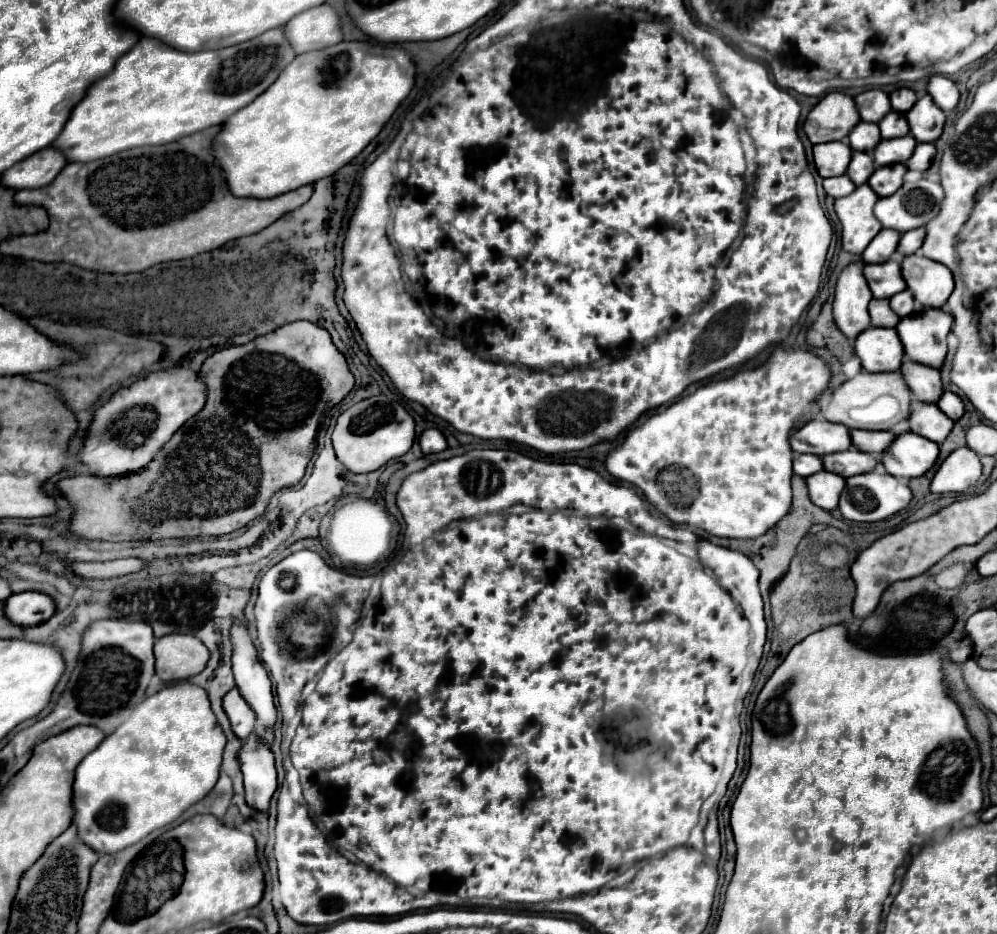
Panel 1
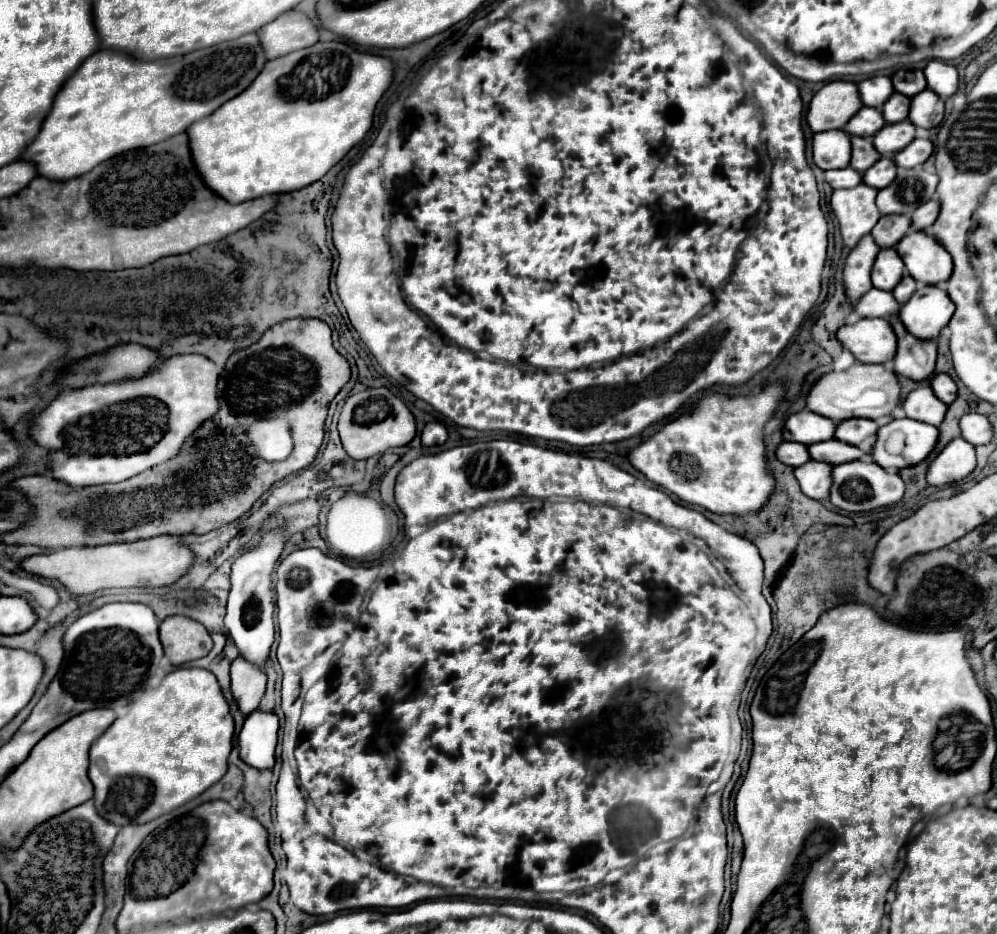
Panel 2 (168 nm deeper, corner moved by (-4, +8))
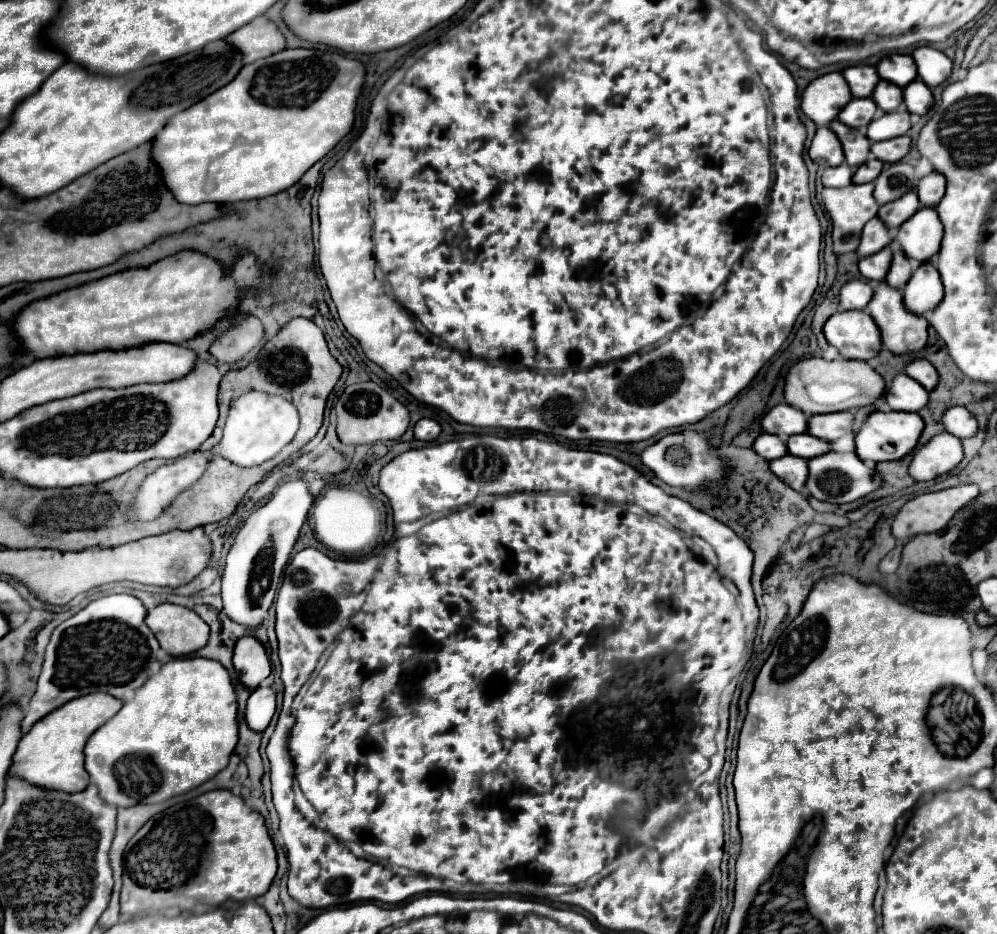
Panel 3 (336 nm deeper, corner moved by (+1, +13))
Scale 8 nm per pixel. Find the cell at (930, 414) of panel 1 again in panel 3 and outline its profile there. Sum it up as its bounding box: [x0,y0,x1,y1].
[885,374,929,412]

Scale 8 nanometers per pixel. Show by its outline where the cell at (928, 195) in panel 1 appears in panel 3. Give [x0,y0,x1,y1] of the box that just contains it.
[875,162,917,206]

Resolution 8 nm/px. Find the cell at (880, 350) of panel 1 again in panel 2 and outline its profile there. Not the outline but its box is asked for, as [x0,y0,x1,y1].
[836,319,898,363]

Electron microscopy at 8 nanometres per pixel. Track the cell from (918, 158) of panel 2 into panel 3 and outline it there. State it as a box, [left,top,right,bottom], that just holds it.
[871,136,911,164]

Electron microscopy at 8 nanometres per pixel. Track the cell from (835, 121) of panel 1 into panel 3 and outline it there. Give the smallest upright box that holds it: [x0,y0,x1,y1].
[801,72,851,126]

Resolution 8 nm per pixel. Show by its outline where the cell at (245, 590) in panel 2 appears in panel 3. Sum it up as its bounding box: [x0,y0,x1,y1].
[223,480,315,628]

